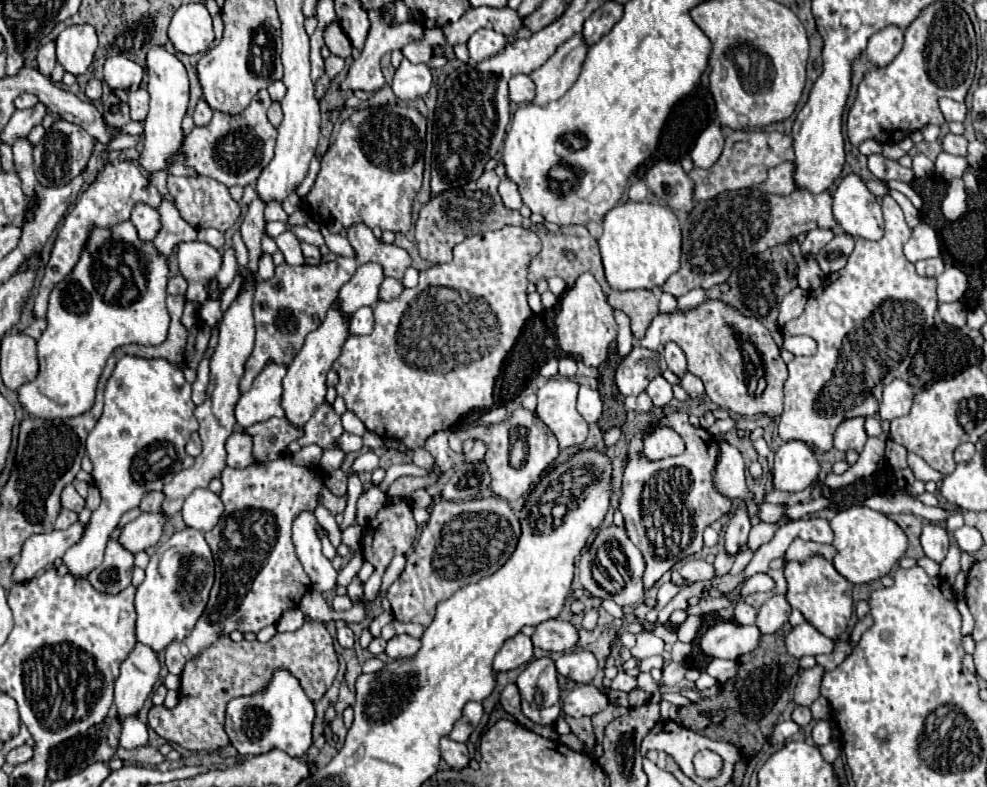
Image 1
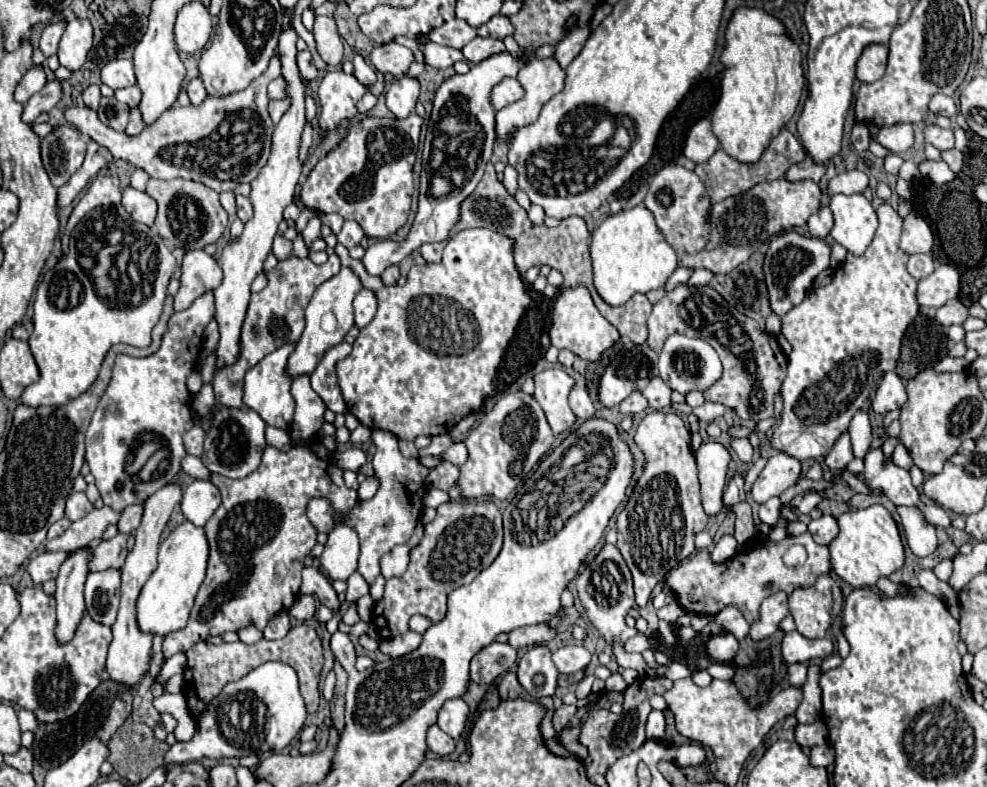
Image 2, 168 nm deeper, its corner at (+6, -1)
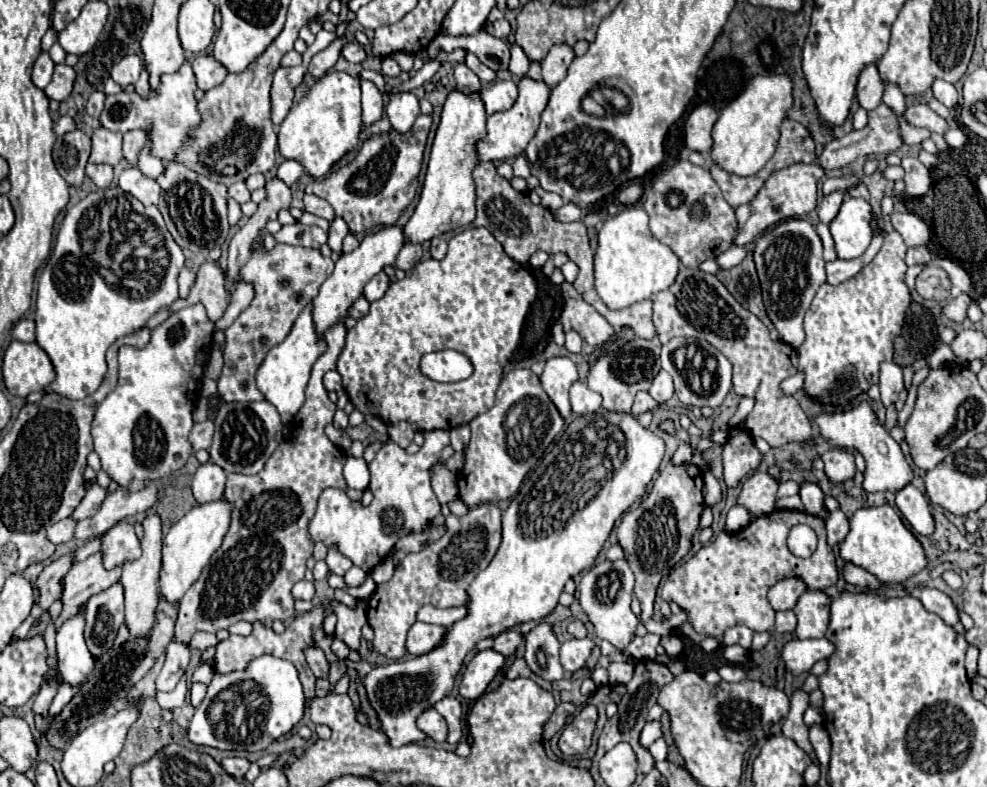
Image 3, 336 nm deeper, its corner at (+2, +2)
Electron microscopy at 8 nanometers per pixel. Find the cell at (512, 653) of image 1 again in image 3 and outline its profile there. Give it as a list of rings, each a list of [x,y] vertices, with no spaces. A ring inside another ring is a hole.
[[[494,650],[478,652],[468,662],[468,666],[462,674],[460,696],[468,698],[468,700],[478,700],[486,692],[488,684],[492,682],[492,678],[496,676],[496,672],[502,668],[504,662],[506,662],[506,658]]]

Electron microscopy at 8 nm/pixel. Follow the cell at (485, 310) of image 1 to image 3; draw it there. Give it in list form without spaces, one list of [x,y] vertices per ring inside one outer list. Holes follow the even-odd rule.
[[[468,228],[450,240],[446,258],[418,262],[410,276],[392,282],[384,298],[372,302],[370,312],[356,320],[356,324],[348,330],[346,346],[336,368],[342,376],[344,390],[360,412],[378,414],[386,424],[406,420],[416,432],[436,428],[452,430],[468,424],[472,418],[492,408],[494,390],[500,384],[504,366],[520,342],[520,332],[536,294],[534,276],[512,260],[486,228]],[[448,348],[464,352],[472,360],[474,374],[468,380],[438,384],[420,372],[420,358],[426,352]]]

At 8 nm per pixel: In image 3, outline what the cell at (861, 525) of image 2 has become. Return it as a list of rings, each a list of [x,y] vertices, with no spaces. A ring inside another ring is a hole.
[[[892,506],[860,508],[850,518],[850,532],[840,546],[840,556],[870,574],[874,574],[882,584],[904,584],[910,576],[918,574],[928,558],[920,540],[906,528],[902,518]]]

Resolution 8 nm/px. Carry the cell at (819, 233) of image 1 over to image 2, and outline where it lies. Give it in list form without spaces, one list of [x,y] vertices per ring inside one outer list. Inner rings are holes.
[[[822,207],[816,215],[812,215],[808,219],[808,231],[812,237],[820,237],[820,239],[828,237],[832,231],[832,225],[834,225],[834,221],[832,221],[830,207]]]

